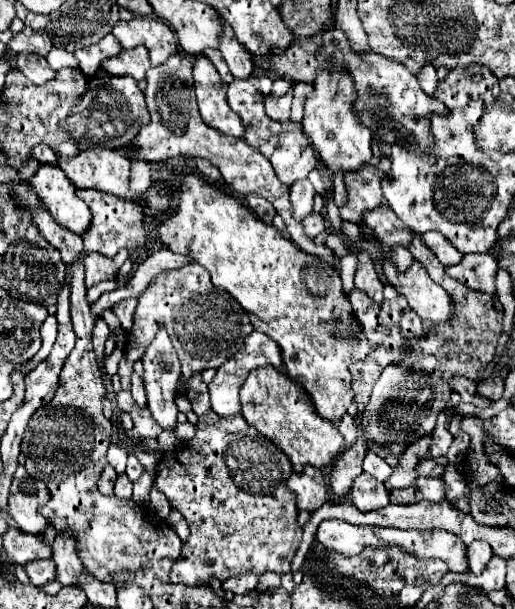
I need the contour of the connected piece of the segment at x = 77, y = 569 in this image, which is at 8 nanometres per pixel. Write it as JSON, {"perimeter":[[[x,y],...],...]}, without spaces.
{"perimeter":[[[60,533],[52,545],[52,559],[56,563],[56,581],[62,587],[72,587],[80,583],[84,567],[76,555],[72,533]]]}

